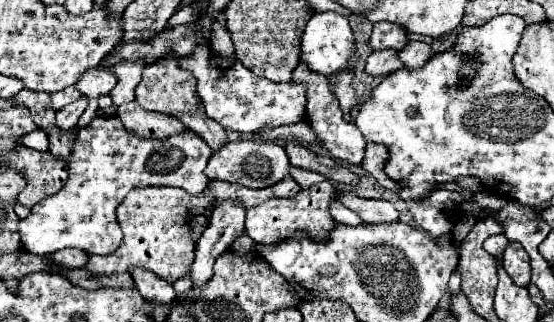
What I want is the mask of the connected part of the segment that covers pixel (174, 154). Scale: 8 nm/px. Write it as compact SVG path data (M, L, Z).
M95 118L91 126L81 130L77 136L77 142L73 145L71 160L69 160L69 180L65 186L51 198L45 198L35 208L31 208L31 216L21 220L19 234L27 250L35 254L51 254L59 248L85 248L93 254L111 254L119 248L119 242L123 240L121 226L115 218L115 210L119 208L119 202L133 190L133 188L147 188L147 186L179 186L187 192L195 194L201 192L209 180L203 174L205 164L209 160L209 146L201 136L185 132L171 136L169 140L143 140L133 134L129 134L119 118L107 118L105 122Z

